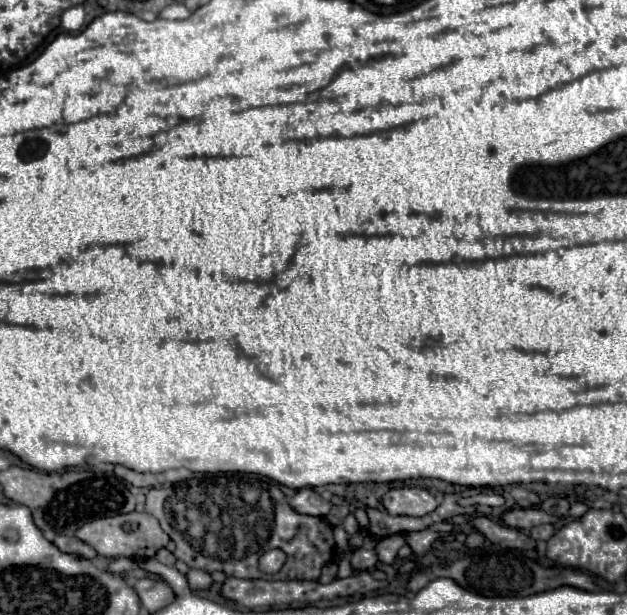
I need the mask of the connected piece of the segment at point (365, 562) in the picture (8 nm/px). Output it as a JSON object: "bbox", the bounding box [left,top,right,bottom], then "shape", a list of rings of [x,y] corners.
{"bbox":[350,549,378,571],"shape":[[[356,549],[354,553],[352,553],[352,559],[350,559],[350,563],[352,563],[352,567],[354,569],[366,569],[366,571],[370,571],[370,569],[374,569],[376,567],[376,563],[378,563],[378,555],[376,555],[376,551],[368,551],[368,549]]]}

